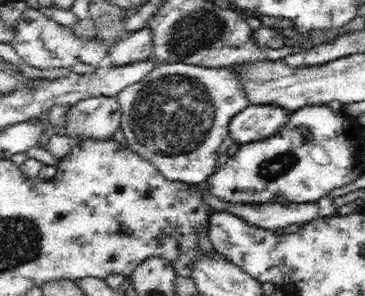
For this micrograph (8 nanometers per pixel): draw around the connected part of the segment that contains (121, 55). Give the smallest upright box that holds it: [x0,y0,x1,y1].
[104,29,150,68]

